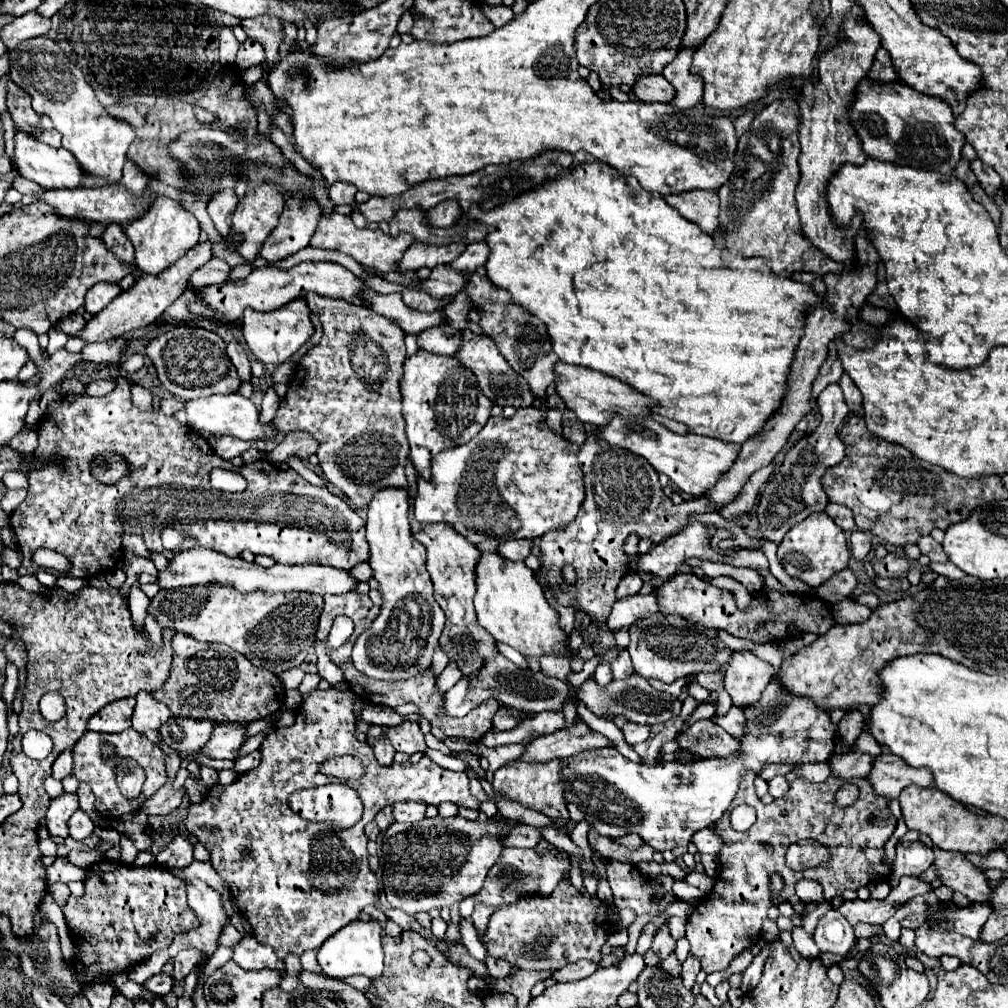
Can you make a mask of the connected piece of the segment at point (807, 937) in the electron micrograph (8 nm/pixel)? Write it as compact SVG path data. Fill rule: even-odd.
M793 928L793 946L805 958L817 958L821 954L817 950L817 944L813 942L811 934L807 934L803 928Z

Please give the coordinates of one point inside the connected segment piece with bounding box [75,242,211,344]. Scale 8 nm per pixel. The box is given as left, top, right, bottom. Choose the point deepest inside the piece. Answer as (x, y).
(141, 305)

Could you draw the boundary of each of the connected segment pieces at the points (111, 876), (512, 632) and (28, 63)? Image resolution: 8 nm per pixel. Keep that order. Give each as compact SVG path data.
M101 860L97 864L91 864L87 868L87 882L85 882L85 894L83 896L69 896L65 904L61 906L65 924L69 928L77 928L77 950L75 950L75 970L83 982L83 986L93 984L99 978L113 980L117 974L125 972L129 966L139 964L147 960L157 950L167 950L177 934L183 930L191 930L197 926L197 918L193 918L193 912L187 906L187 894L185 894L185 882L177 878L169 868L161 864L153 866L127 866L121 862Z
M483 554L477 564L477 594L475 610L479 624L497 640L519 650L525 656L566 656L578 655L585 661L596 654L590 644L584 643L578 652L569 648L569 636L559 626L559 612L545 600L541 584L535 582L533 570L525 562L509 562L499 554Z
M45 36L31 38L29 42L21 42L21 46L13 48L9 52L9 60L9 78L33 98L35 112L51 118L55 130L63 136L63 148L75 156L83 172L87 176L107 178L111 184L119 184L125 152L135 134L127 122L119 122L105 112L83 72L71 60L67 60L57 42Z

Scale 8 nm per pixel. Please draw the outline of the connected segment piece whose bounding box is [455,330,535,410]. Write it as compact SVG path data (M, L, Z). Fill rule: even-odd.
M463 330L463 340L461 340L461 348L457 350L457 360L467 366L475 376L477 376L477 384L481 388L481 392L497 406L513 406L513 408L529 408L535 398L529 394L529 388L525 386L525 380L511 370L511 366L505 362L503 354L497 350L495 342L489 336L477 336L471 330Z

